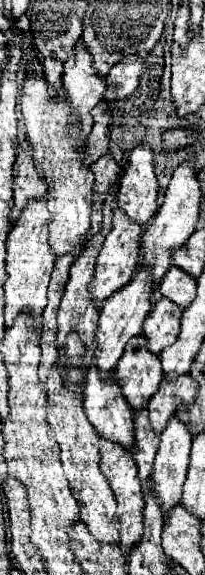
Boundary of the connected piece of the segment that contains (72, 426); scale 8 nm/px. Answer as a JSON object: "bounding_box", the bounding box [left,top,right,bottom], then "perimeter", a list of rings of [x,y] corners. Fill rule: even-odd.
{"bounding_box":[47,371,119,545],"perimeter":[[[57,371],[47,375],[47,421],[55,433],[55,441],[61,447],[61,463],[65,469],[65,477],[73,489],[73,495],[81,507],[81,521],[89,527],[91,535],[101,545],[119,545],[119,527],[117,527],[117,501],[113,499],[113,491],[105,475],[101,475],[99,467],[99,437],[89,423],[83,401],[81,401],[81,383],[85,381],[85,371],[69,371],[67,383],[63,383]]]}

